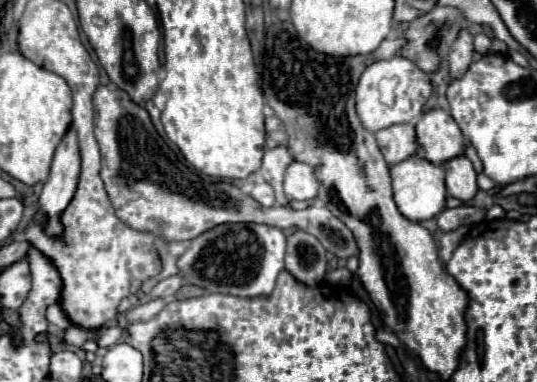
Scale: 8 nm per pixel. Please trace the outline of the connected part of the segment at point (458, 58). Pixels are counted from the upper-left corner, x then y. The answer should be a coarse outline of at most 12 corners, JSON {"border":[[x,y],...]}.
{"border":[[464,28],[450,48],[452,78],[472,62],[472,34]]}

